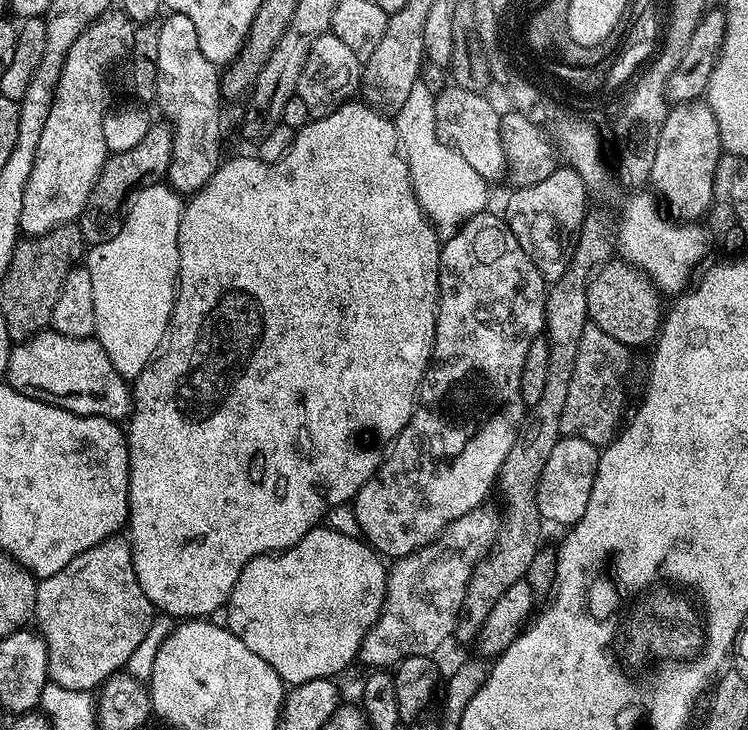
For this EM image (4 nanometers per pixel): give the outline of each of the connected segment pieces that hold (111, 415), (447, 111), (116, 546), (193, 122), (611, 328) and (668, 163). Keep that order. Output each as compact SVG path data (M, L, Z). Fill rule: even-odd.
M55 330L39 332L13 347L6 382L26 394L26 398L41 400L79 416L101 416L120 422L129 415L132 406L129 381L117 374L114 362L106 358L106 350L102 350L95 338L79 340Z
M449 86L436 97L434 122L438 138L446 146L462 154L469 166L474 166L474 170L478 170L478 174L482 174L482 178L489 182L495 182L506 172L500 117L501 113L496 112L495 106L479 91Z
M123 535L106 538L98 546L78 554L58 574L43 577L36 586L35 627L46 642L48 678L66 690L91 693L127 665L128 659L146 637L154 609L150 598L142 594L134 574L132 546Z
M168 12L159 23L161 34L158 37L156 100L164 111L163 119L172 130L172 157L166 180L177 193L195 194L202 186L206 186L206 182L210 182L210 178L222 163L222 155L220 156L221 73L217 65L212 64L210 58L206 58L206 54L202 54L198 46L198 30L194 30L194 22L190 22L186 14Z
M616 258L604 265L588 282L588 319L597 324L610 338L635 350L639 344L651 345L657 339L662 323L661 293L638 268Z
M699 99L669 107L666 126L662 126L662 134L658 138L654 185L655 191L668 199L669 206L681 221L699 221L711 208L714 174L721 155L718 118L708 103Z

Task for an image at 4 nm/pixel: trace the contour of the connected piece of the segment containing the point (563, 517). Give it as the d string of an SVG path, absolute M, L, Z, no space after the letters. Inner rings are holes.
M561 435L554 446L550 459L542 469L542 478L536 487L538 510L541 521L552 524L571 526L586 514L586 502L590 502L590 490L594 486L594 478L598 474L598 462L601 449L582 438Z

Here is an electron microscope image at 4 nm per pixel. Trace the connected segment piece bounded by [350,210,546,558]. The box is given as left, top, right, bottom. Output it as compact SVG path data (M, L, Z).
M491 211L479 212L474 218L464 223L458 234L454 234L449 240L443 241L440 250L440 301L436 307L436 329L434 330L434 346L432 347L431 363L424 374L424 380L420 384L418 403L412 411L412 417L406 427L403 428L387 449L385 458L380 463L376 473L356 491L350 507L358 518L360 527L359 535L367 543L371 544L381 557L399 558L409 556L422 546L432 543L458 518L470 514L474 509L481 507L488 496L488 491L495 489L498 477L502 470L502 462L506 462L506 454L510 454L510 446L514 446L516 434L520 431L520 425L524 422L526 405L522 398L520 383L522 382L522 362L526 362L526 350L530 350L532 340L541 339L544 330L544 297L546 295L546 281L544 275L534 266L534 262L522 250L518 238L508 228L508 222L503 215L491 216Z

